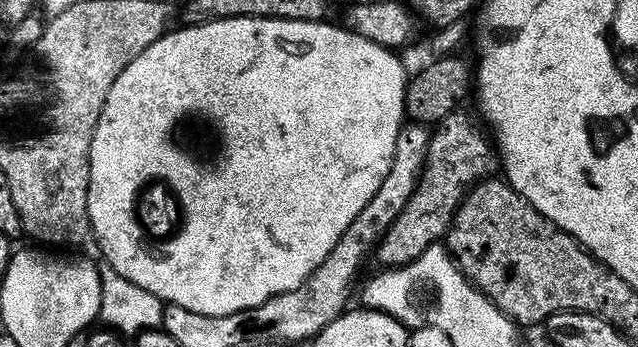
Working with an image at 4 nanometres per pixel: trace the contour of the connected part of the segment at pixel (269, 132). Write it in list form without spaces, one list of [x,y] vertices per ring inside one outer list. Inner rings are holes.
[[[230,18],[229,20],[213,20],[200,26],[183,26],[178,28],[179,30],[172,29],[153,44],[149,44],[149,48],[145,48],[145,52],[141,52],[137,60],[133,60],[123,69],[121,76],[113,80],[113,88],[109,88],[109,96],[105,100],[105,108],[101,108],[101,116],[97,120],[97,128],[93,132],[89,152],[89,180],[91,181],[89,184],[89,220],[94,241],[99,241],[99,250],[104,258],[102,261],[106,265],[112,266],[118,274],[125,276],[125,280],[137,284],[137,288],[145,288],[153,292],[153,296],[157,296],[165,304],[189,308],[189,312],[201,312],[205,316],[225,316],[265,304],[265,300],[281,292],[296,290],[319,267],[321,260],[325,260],[325,256],[333,252],[333,244],[341,240],[341,232],[345,232],[345,228],[353,224],[357,212],[361,212],[361,208],[365,208],[365,204],[373,200],[373,192],[381,188],[381,180],[385,180],[385,175],[389,172],[389,164],[393,164],[393,148],[397,144],[399,127],[405,122],[403,101],[409,81],[409,70],[403,67],[403,62],[395,55],[398,53],[394,49],[377,44],[365,36],[357,36],[352,30],[342,25],[330,26],[329,23],[330,21],[327,20],[302,22],[301,20],[273,20],[272,18]],[[183,118],[191,119],[183,126]]]

